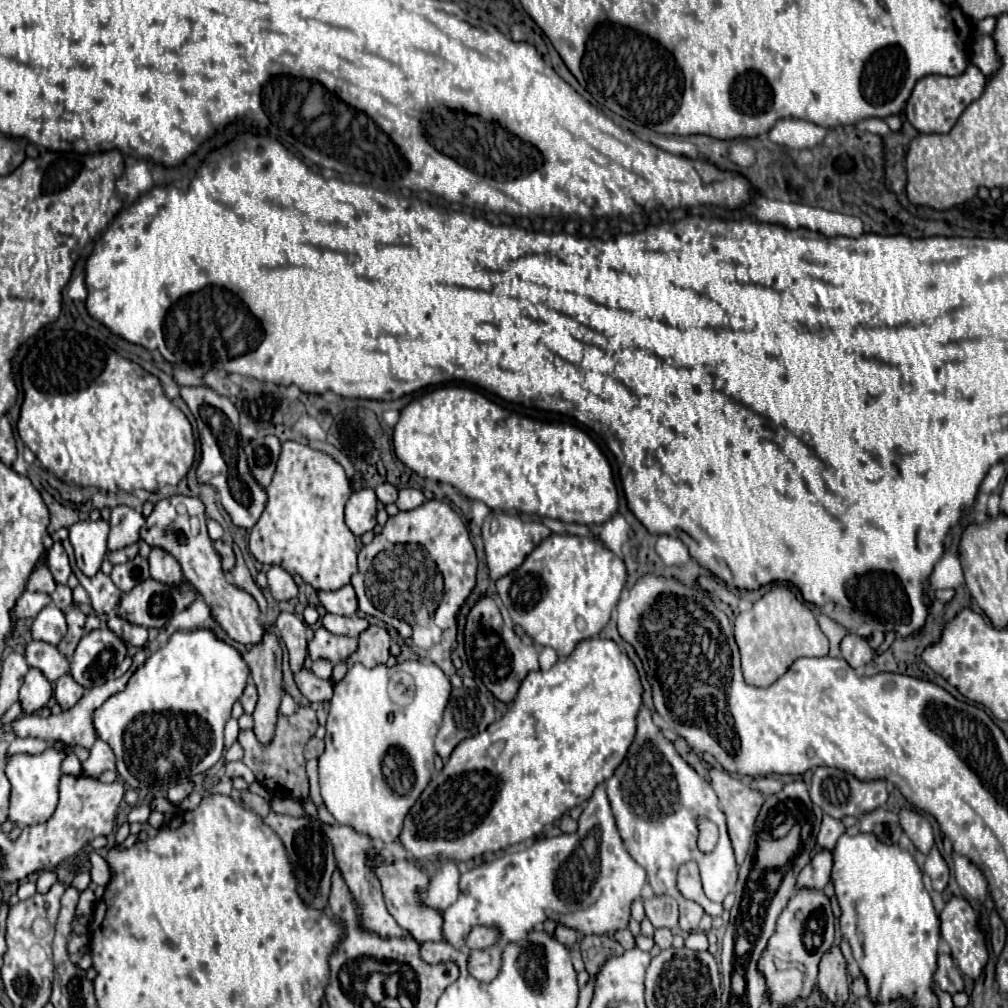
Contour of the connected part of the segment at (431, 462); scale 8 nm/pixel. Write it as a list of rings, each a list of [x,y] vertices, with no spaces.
[[[446,385],[446,387],[438,387],[414,401],[410,401],[402,411],[400,411],[400,419],[394,427],[394,453],[396,457],[414,473],[418,473],[424,479],[432,479],[436,483],[450,483],[452,487],[456,487],[462,495],[466,495],[468,499],[478,499],[482,503],[486,503],[490,509],[516,509],[518,513],[532,513],[538,517],[552,517],[552,519],[560,519],[566,523],[604,523],[608,521],[616,511],[618,511],[618,493],[612,481],[612,469],[608,459],[604,457],[604,453],[600,451],[600,447],[590,439],[588,433],[584,433],[582,429],[570,425],[570,423],[544,423],[544,421],[534,421],[528,417],[520,417],[508,409],[502,409],[500,405],[496,405],[494,401],[486,399],[482,393],[476,393],[468,387],[458,387],[458,385]]]

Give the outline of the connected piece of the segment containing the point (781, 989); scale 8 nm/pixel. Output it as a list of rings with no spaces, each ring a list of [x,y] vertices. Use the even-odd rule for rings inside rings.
[[[798,889],[792,901],[786,905],[784,913],[780,915],[778,929],[768,941],[768,949],[760,959],[760,971],[768,981],[770,999],[786,1005],[798,995],[808,995],[816,983],[818,963],[822,955],[834,943],[834,917],[830,911],[830,899],[816,889]]]

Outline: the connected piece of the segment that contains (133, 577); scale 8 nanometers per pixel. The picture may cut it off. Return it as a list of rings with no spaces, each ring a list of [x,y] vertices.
[[[136,555],[132,561],[124,563],[124,565],[116,565],[112,571],[112,581],[124,591],[128,593],[134,585],[138,585],[140,581],[146,581],[150,577],[148,571],[148,561],[140,555]]]

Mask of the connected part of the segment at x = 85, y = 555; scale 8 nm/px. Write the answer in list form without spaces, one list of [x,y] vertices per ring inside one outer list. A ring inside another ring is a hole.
[[[104,519],[98,521],[78,521],[70,527],[70,543],[76,553],[78,569],[92,577],[100,571],[100,565],[106,557],[106,539],[108,539],[108,523]]]

